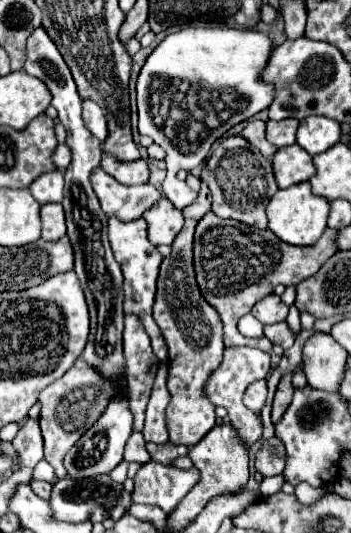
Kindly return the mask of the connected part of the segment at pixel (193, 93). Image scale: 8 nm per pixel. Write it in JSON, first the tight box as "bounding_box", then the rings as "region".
{"bounding_box":[137,22,273,210],"region":[[[191,22],[185,28],[169,34],[145,60],[137,78],[137,106],[139,106],[139,134],[151,136],[155,144],[165,150],[166,178],[162,184],[165,198],[183,210],[189,206],[197,192],[193,192],[185,181],[177,178],[181,168],[195,168],[205,162],[211,144],[221,138],[235,124],[251,118],[253,114],[267,108],[273,100],[271,84],[261,82],[259,74],[267,66],[271,54],[271,40],[255,30],[238,29],[213,22]]]}

